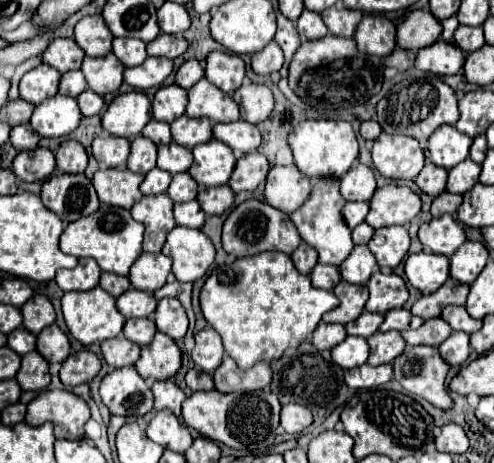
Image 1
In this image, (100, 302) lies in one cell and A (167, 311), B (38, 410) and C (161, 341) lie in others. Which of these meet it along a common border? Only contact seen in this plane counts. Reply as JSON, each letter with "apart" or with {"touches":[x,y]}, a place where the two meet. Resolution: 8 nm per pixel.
{"A":"apart","B":"apart","C":"apart"}

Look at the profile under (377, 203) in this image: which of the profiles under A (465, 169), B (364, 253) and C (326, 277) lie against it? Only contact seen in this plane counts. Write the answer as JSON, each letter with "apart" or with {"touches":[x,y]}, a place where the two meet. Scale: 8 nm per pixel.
{"A":"apart","B":"apart","C":"apart"}

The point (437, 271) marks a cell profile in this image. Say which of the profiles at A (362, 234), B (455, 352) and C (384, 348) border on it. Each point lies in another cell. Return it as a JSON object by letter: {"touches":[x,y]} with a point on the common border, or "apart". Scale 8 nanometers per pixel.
{"A":"apart","B":"apart","C":"apart"}

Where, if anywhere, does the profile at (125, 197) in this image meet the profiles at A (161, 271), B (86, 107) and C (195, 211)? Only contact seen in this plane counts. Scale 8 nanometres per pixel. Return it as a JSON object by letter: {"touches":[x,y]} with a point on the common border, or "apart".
{"A":"apart","B":"apart","C":"apart"}

